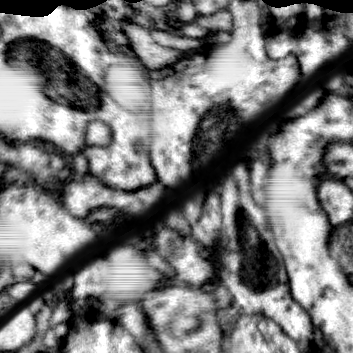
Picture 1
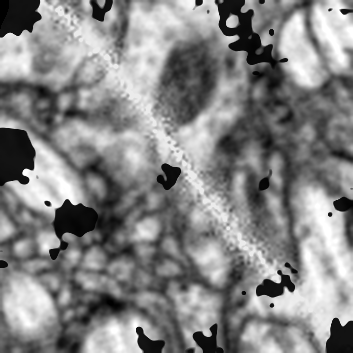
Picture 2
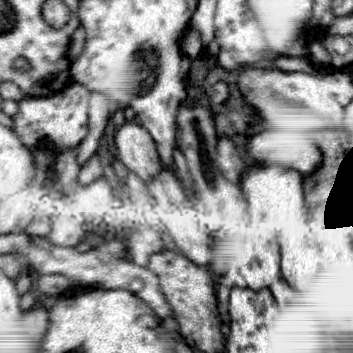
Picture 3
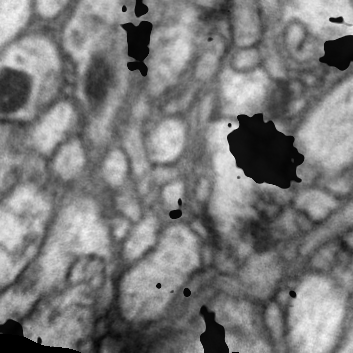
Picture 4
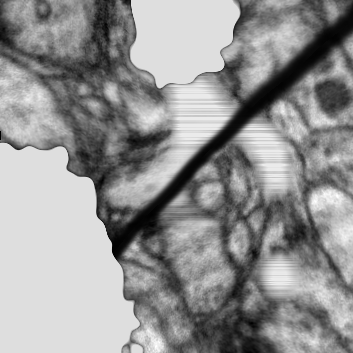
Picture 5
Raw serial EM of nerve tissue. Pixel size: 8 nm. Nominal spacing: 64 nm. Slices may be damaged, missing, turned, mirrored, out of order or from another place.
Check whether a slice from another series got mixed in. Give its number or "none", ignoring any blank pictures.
none

